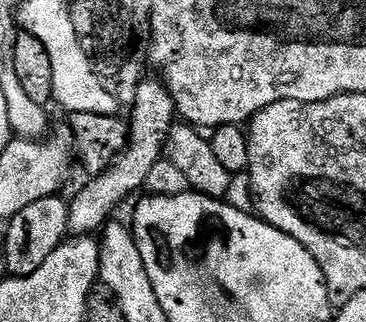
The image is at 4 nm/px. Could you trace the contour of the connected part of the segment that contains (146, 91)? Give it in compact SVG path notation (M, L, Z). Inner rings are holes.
M145 78L140 81L130 105L132 120L128 125L128 146L121 152L119 158L105 172L95 173L89 184L84 184L76 192L76 197L68 200L68 232L79 238L103 229L104 225L113 219L112 211L123 202L127 196L135 197L136 191L144 188L146 177L154 162L164 156L164 144L168 140L168 132L177 123L176 103L168 92L168 87L159 79Z

